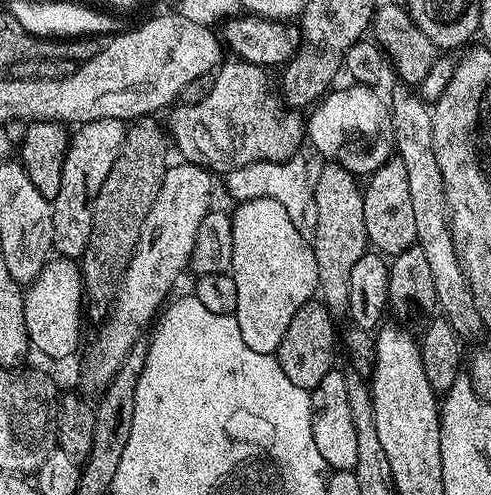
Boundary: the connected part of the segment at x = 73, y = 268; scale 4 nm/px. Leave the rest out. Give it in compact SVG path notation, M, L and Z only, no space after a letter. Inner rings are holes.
M62 256L47 260L44 269L25 292L25 329L35 352L40 351L50 359L66 359L77 349L84 294L81 266L75 260Z

